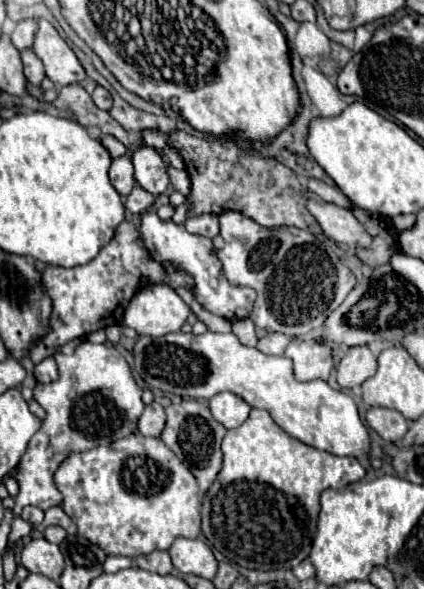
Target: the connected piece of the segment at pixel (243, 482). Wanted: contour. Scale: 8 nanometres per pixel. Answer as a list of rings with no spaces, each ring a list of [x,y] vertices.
[[[253,408],[241,426],[227,430],[221,452],[221,472],[203,498],[203,534],[229,562],[255,570],[295,568],[301,564],[309,556],[309,544],[313,532],[317,532],[317,500],[321,492],[327,488],[343,488],[363,480],[367,474],[357,458],[333,456],[291,438],[273,422],[267,410],[259,408]]]

